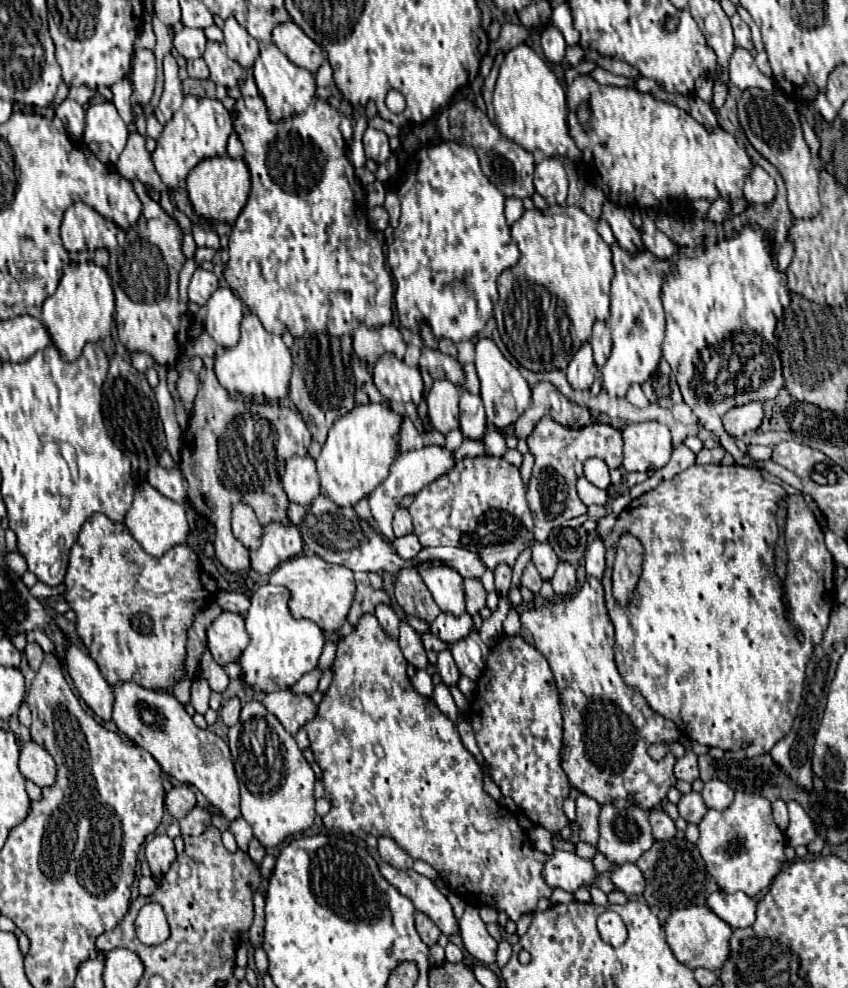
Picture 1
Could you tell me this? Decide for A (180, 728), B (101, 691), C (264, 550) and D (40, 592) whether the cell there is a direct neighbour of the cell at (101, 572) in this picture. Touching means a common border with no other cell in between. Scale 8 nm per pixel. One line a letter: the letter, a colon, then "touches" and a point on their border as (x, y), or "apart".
A: touches (143, 686)
B: touches (99, 670)
C: apart
D: touches (65, 589)

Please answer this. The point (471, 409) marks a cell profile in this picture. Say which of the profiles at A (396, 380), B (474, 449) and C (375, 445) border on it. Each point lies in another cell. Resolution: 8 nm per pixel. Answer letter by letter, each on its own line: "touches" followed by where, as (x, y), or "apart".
A: apart
B: touches (473, 439)
C: apart

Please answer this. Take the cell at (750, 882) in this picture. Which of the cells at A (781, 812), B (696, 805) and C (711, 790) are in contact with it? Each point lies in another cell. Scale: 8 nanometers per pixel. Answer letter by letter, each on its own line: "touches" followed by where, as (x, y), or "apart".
A: touches (775, 821)
B: touches (703, 817)
C: touches (724, 808)

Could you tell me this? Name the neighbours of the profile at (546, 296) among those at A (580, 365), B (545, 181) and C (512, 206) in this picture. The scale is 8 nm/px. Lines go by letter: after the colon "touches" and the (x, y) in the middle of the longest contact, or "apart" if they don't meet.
A: touches (575, 354)
B: touches (558, 204)
C: touches (518, 218)

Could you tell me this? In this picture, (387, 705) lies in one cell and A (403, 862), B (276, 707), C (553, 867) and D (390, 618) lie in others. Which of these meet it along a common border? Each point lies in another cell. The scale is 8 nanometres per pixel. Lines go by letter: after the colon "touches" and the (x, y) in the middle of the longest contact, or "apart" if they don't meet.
A: touches (398, 844)
B: touches (312, 718)
C: touches (543, 874)
D: touches (383, 629)

